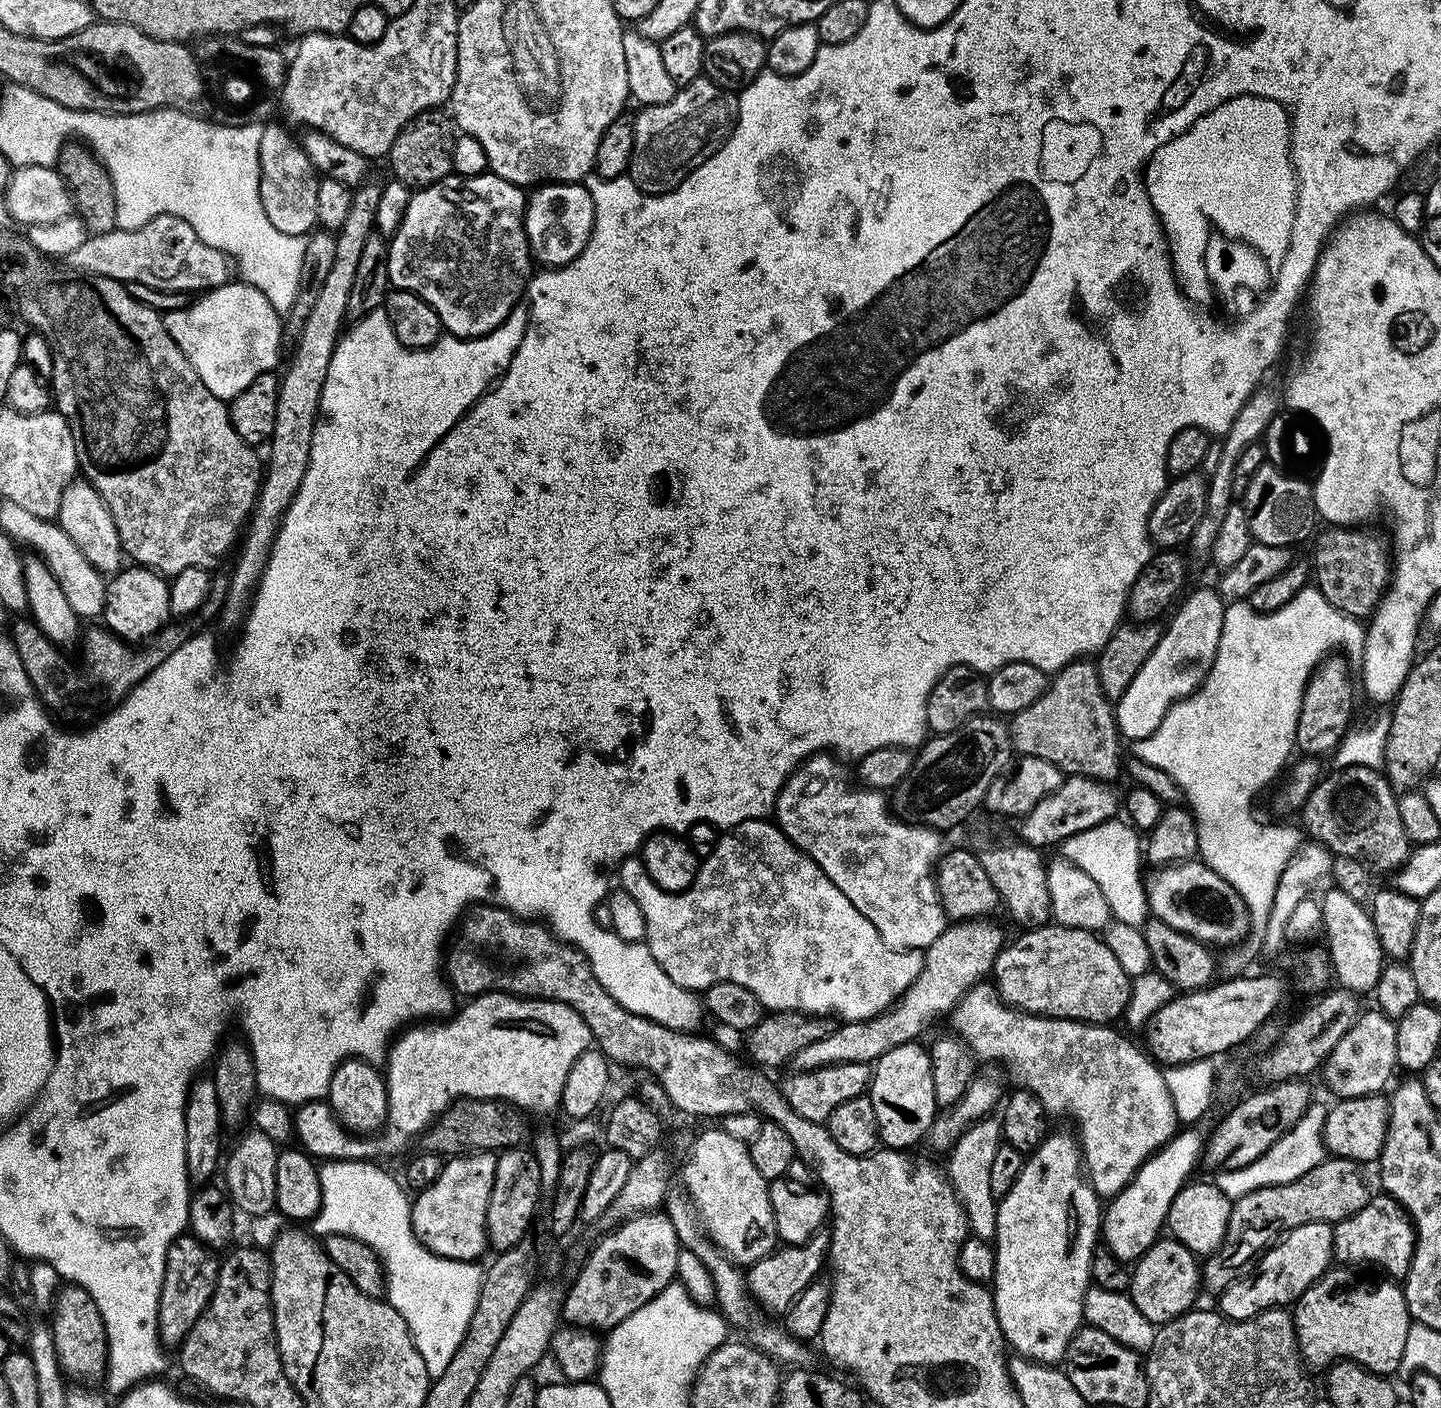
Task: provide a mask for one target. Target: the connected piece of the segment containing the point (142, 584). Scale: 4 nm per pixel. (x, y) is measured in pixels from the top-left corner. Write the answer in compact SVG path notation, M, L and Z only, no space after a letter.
M143 566L121 567L107 581L106 602L104 603L103 627L133 646L147 642L169 623L170 610L169 581L161 573Z

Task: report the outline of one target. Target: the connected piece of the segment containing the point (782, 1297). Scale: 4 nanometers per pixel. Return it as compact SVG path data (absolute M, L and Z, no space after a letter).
M821 1230L811 1236L807 1244L777 1246L760 1261L747 1265L748 1291L752 1293L753 1300L769 1314L786 1313L799 1295L821 1275L820 1264L822 1268L828 1255L828 1237L829 1233Z

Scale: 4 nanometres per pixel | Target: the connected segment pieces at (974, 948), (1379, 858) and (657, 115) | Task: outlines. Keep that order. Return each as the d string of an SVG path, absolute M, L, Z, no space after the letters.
M981 918L949 923L942 934L938 934L938 938L934 938L934 942L923 949L924 965L918 978L914 978L911 986L898 997L891 1008L871 1020L841 1023L833 1032L826 1034L826 1038L818 1038L818 1042L798 1050L794 1057L795 1067L805 1072L842 1062L872 1064L882 1058L882 1054L890 1054L894 1046L919 1041L920 1035L934 1020L955 1009L964 999L965 993L991 973L998 954L1006 947L1004 932L994 921L992 918Z
M1366 766L1330 772L1313 787L1302 809L1308 832L1312 835L1309 837L1329 850L1340 848L1341 857L1360 861L1373 873L1392 874L1403 868L1408 860L1410 841L1406 826L1402 826L1402 814L1398 814L1397 789L1383 771Z
M701 74L696 80L690 84L677 87L674 98L670 98L670 102L662 102L661 104L650 104L639 109L640 113L634 116L632 129L634 130L634 154L630 158L630 166L627 175L634 182L634 186L638 186L638 190L646 196L661 196L663 192L672 192L689 176L694 170L698 170L698 166L702 166L702 162L706 162L706 158L710 158L728 141L728 137L732 135L732 131L736 129L736 120L740 117L740 102L737 93L729 92L726 88L719 88L713 80Z

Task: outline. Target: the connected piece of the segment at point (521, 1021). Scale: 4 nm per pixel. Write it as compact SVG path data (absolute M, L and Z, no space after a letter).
M485 992L475 998L469 999L464 1009L461 1007L451 1018L443 1022L420 1022L407 1030L401 1031L393 1039L386 1057L386 1079L388 1082L388 1123L379 1134L353 1134L343 1127L331 1108L324 1100L310 1100L307 1104L299 1105L294 1112L295 1139L299 1147L307 1152L313 1158L324 1160L352 1160L348 1162L376 1162L379 1156L396 1156L399 1152L404 1152L408 1148L408 1139L419 1137L425 1128L431 1128L434 1121L441 1116L448 1105L454 1100L461 1098L471 1098L473 1100L509 1100L516 1107L524 1109L529 1114L535 1112L552 1112L560 1108L560 1099L562 1098L562 1086L566 1086L566 1074L570 1074L570 1066L583 1054L593 1043L590 1030L586 1022L570 1006L562 1002L553 1000L538 1000L535 998L521 998L518 996L509 996L506 992Z

